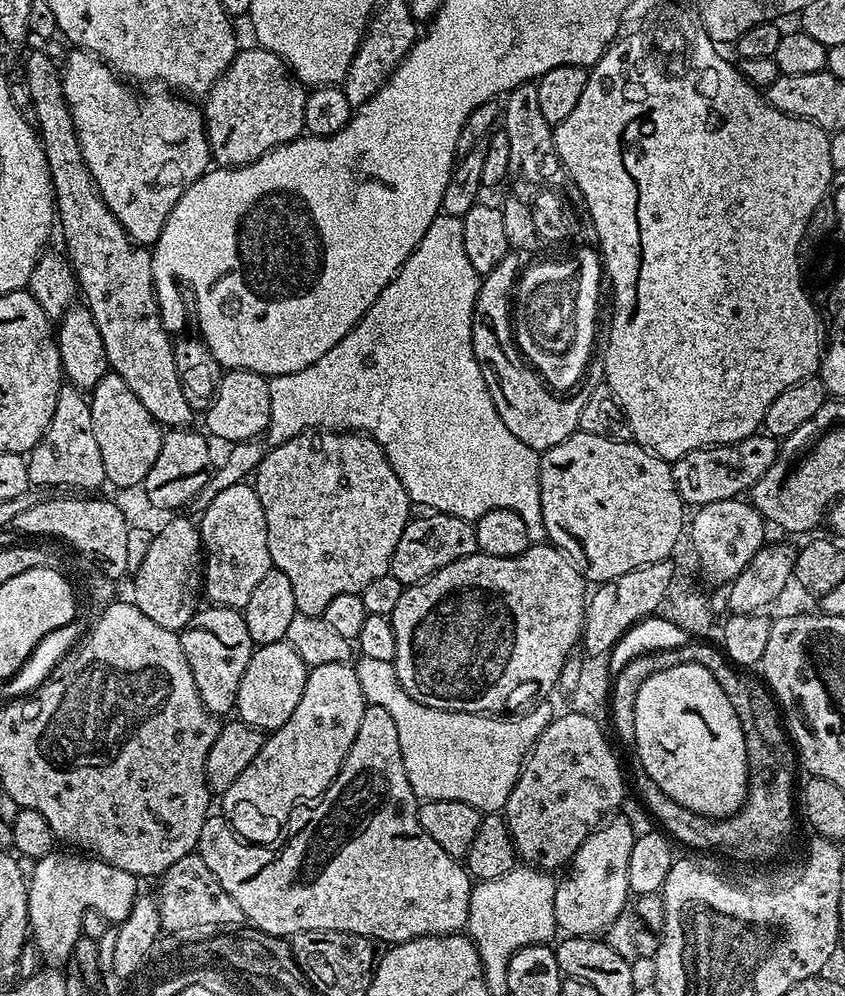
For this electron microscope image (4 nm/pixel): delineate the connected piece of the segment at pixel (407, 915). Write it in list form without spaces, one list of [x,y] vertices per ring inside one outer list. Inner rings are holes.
[[[368,704],[365,707],[362,722],[358,722],[358,734],[346,754],[344,765],[340,767],[339,774],[334,778],[332,785],[315,802],[309,803],[307,806],[293,808],[286,825],[286,835],[279,846],[250,844],[236,835],[235,830],[228,825],[228,821],[224,819],[223,815],[212,814],[202,826],[202,834],[198,834],[196,851],[199,852],[202,862],[206,862],[206,866],[210,866],[214,878],[218,878],[218,882],[222,882],[222,890],[226,890],[226,894],[230,894],[230,898],[234,898],[234,902],[238,902],[238,906],[242,906],[245,921],[249,925],[253,924],[251,926],[253,929],[266,935],[290,938],[294,934],[306,930],[349,932],[359,936],[369,936],[374,942],[385,940],[385,945],[391,946],[423,936],[450,936],[459,933],[468,922],[470,894],[474,887],[474,881],[469,876],[467,867],[457,857],[446,854],[446,850],[442,850],[442,846],[438,846],[438,842],[434,842],[434,838],[430,838],[430,834],[426,834],[426,830],[422,830],[418,797],[414,794],[408,781],[406,766],[402,762],[402,750],[398,746],[398,729],[394,726],[394,718],[390,718],[390,713],[387,710],[382,710],[382,706]]]

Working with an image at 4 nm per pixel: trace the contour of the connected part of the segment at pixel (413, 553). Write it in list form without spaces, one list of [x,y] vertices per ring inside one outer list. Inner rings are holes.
[[[438,511],[420,515],[424,516],[418,517],[417,520],[416,517],[409,519],[408,525],[402,530],[402,538],[398,538],[398,546],[394,546],[390,573],[403,586],[419,584],[421,580],[426,579],[428,576],[433,576],[438,570],[450,566],[450,562],[458,562],[462,558],[473,556],[478,550],[476,546],[476,529],[473,521],[454,518],[450,514]]]

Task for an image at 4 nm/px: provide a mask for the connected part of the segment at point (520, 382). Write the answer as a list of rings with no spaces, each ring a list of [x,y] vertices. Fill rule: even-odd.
[[[510,254],[502,258],[494,270],[483,273],[472,315],[472,345],[474,358],[486,382],[486,390],[490,390],[490,398],[494,398],[494,410],[498,410],[498,418],[506,422],[506,430],[510,430],[518,442],[526,442],[526,446],[542,453],[550,446],[558,446],[558,442],[579,429],[584,396],[572,394],[568,396],[569,400],[563,400],[563,395],[549,390],[517,348],[512,319],[514,289],[522,265],[516,256],[519,255]]]

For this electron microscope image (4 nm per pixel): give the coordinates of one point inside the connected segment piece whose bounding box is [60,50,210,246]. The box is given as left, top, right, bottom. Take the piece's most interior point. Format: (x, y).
(143, 152)

